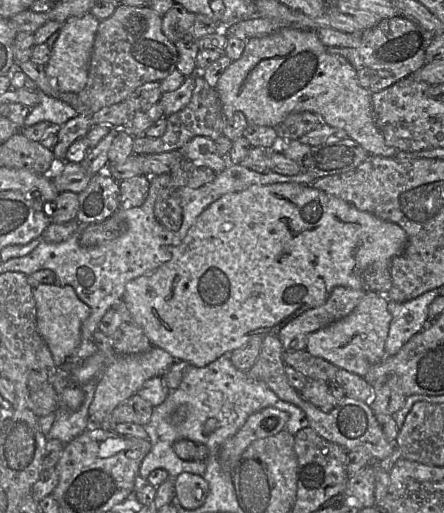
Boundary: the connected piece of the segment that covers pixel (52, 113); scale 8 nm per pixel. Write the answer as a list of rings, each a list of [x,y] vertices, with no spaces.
[[[38,90],[38,96],[39,103],[31,108],[24,121],[24,127],[47,121],[58,128],[79,114],[69,104],[48,96],[40,90]]]

